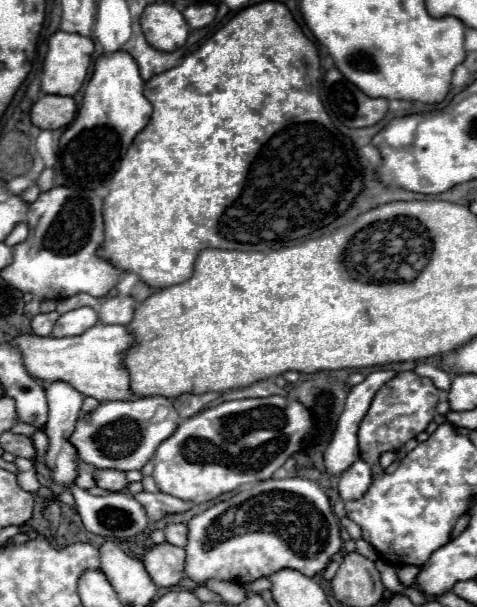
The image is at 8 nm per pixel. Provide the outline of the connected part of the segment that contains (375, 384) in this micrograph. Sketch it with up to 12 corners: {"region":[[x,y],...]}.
{"region":[[372,372],[354,386],[324,452],[328,474],[358,460],[358,426],[374,394],[396,372]]}

